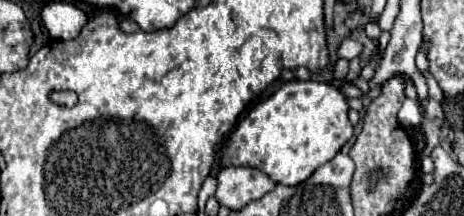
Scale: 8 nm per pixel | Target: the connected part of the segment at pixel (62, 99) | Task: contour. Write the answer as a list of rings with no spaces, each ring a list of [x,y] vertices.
[[[53,90],[53,92],[49,92],[49,100],[57,106],[71,108],[73,104],[77,104],[77,94],[71,90]]]

